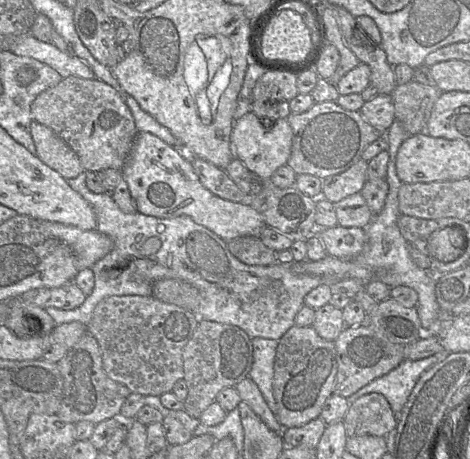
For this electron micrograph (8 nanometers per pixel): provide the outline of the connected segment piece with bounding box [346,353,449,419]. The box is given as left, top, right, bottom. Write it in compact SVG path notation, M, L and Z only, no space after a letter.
M436 354L421 360L403 360L396 368L378 377L346 398L352 404L360 397L369 393L380 393L389 402L391 409L398 419L409 395L421 375L430 367L437 364L446 354Z

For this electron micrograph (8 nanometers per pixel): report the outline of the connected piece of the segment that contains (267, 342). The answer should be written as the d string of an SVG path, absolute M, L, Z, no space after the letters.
M256 337L252 339L253 363L248 377L258 386L270 410L276 416L276 401L273 394L274 361L278 341Z

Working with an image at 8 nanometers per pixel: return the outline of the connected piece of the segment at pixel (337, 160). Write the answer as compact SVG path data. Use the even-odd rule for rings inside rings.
M336 101L314 103L301 114L291 112L287 120L293 131L293 145L286 165L296 175L310 174L322 180L346 171L361 159L367 146L380 137L386 138L386 133L369 124L360 111L346 110Z

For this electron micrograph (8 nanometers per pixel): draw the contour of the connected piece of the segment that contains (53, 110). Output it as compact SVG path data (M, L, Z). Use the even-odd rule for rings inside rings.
M69 76L42 93L31 105L31 117L61 137L78 155L85 171L122 170L138 135L131 110L119 92L105 82Z

